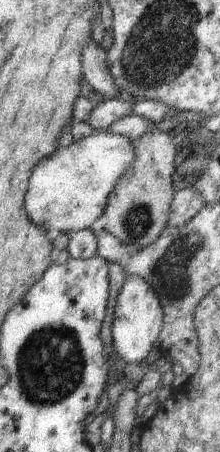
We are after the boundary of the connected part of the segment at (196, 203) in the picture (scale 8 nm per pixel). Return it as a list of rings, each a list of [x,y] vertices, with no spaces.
[[[190,187],[175,191],[168,225],[180,227],[188,224],[204,208],[204,196],[200,190]]]

